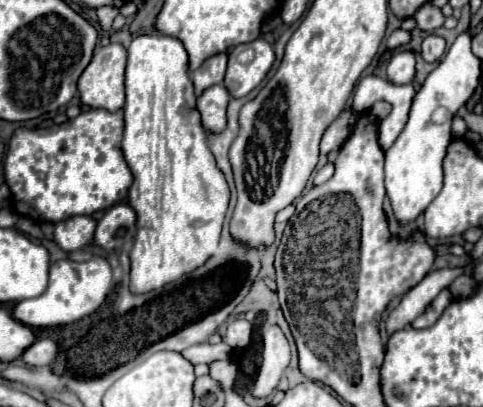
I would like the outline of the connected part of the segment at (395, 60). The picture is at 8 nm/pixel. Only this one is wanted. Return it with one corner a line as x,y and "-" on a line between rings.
395,51
389,65
387,65
387,75
389,81
395,85
405,85
413,81
415,75
415,55
413,51

